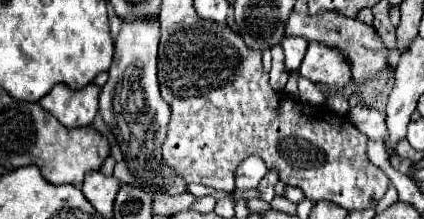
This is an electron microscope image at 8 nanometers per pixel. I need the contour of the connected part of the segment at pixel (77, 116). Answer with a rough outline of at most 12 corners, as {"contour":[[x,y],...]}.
{"contour":[[56,84],[40,106],[66,128],[90,126],[100,86]]}

